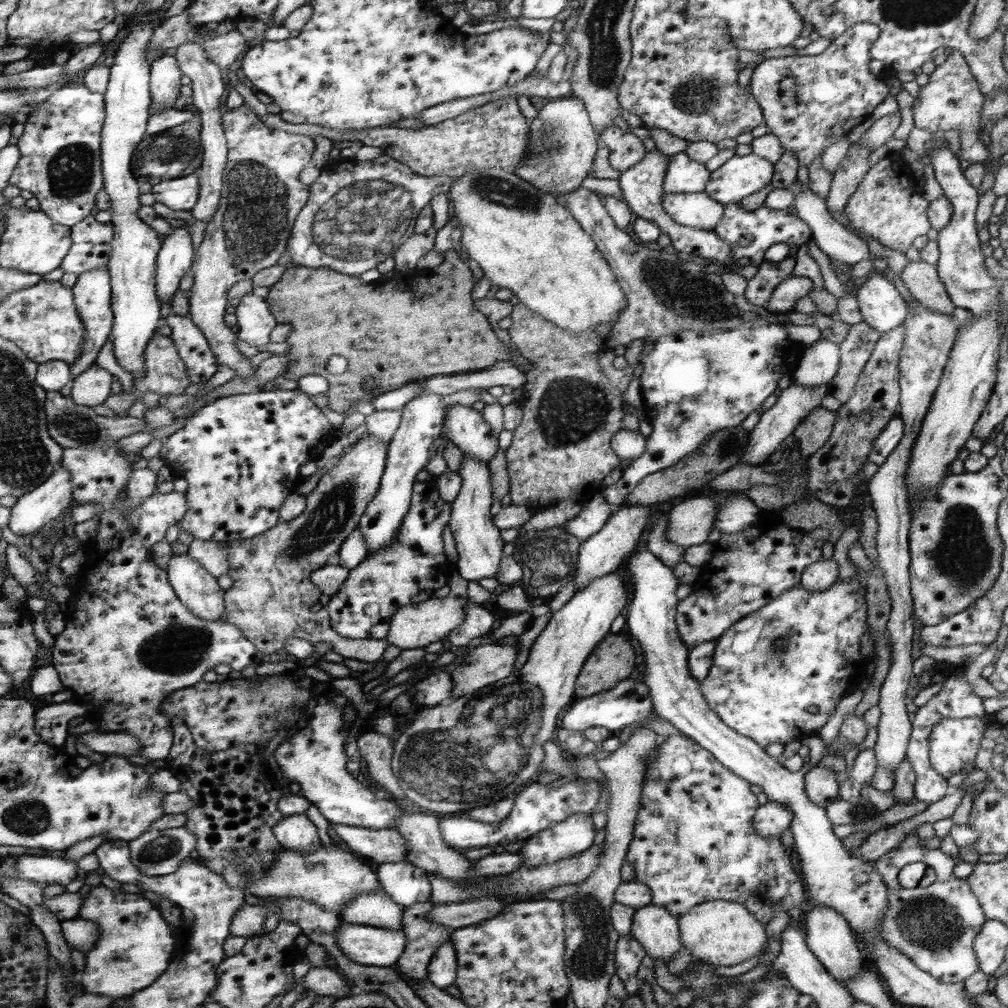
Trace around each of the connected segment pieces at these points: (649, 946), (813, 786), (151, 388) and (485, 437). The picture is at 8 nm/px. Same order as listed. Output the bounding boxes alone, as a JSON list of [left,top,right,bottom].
[[631,904,683,967],[805,764,839,808],[104,335,190,412],[442,404,498,463]]

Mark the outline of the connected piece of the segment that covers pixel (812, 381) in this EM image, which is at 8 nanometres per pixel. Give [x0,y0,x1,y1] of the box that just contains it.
[791,339,840,390]

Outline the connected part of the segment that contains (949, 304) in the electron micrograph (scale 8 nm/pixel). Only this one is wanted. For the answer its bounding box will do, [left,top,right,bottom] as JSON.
[900,259,957,319]

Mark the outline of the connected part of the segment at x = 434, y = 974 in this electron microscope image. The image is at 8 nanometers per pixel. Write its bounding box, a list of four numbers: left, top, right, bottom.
[429,940,457,988]

